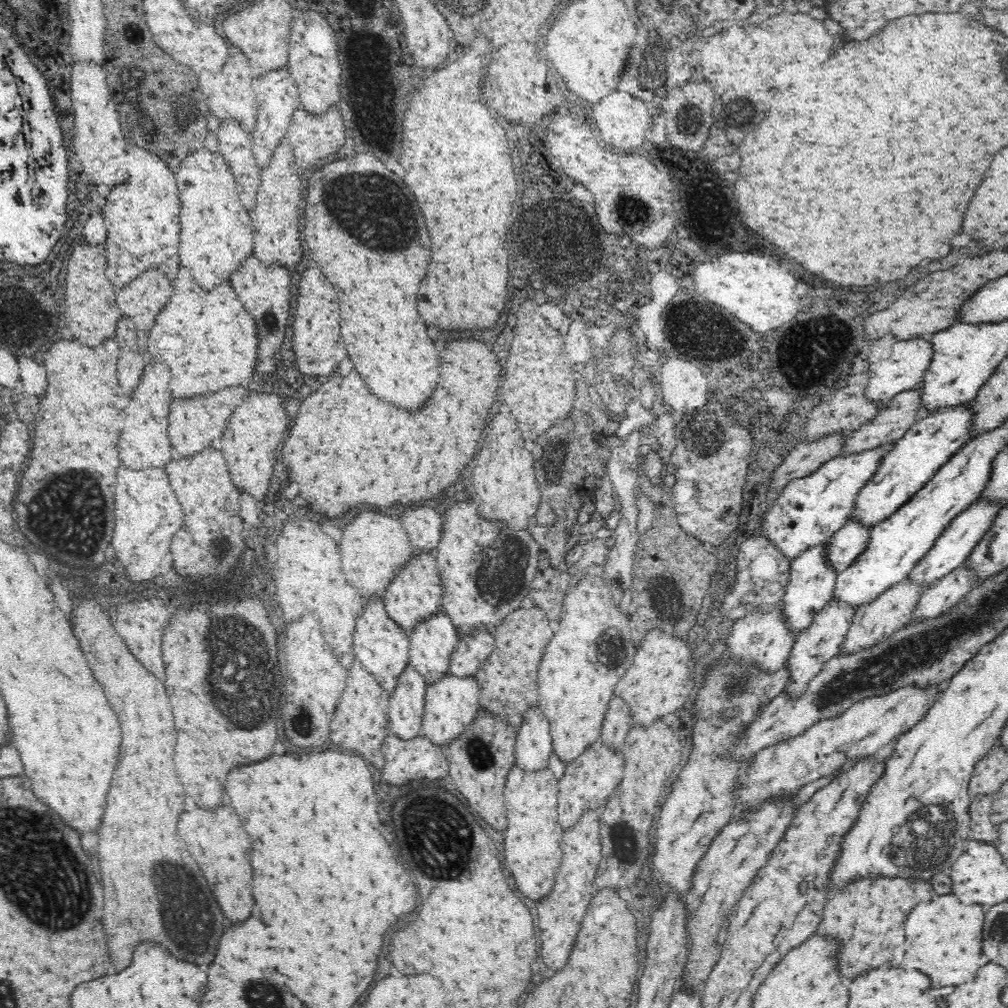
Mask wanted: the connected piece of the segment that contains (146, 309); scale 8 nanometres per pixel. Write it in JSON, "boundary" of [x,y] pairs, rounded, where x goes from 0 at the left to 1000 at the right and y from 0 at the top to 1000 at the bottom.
{"boundary":[[[147,266],[123,286],[119,286],[115,298],[119,308],[131,313],[139,327],[149,327],[155,312],[167,300],[169,288],[169,276],[161,266]]]}

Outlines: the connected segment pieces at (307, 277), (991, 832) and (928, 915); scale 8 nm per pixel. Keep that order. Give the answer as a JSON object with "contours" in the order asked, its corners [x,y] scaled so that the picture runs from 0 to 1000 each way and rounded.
{"contours":[[[[304,264],[300,276],[296,276],[296,295],[292,296],[290,314],[290,347],[294,351],[296,367],[306,373],[327,371],[343,353],[343,341],[335,323],[335,288],[331,288],[331,282],[315,264]]],[[[969,788],[963,793],[960,801],[960,808],[962,811],[960,831],[962,833],[974,834],[977,836],[984,836],[990,827],[988,818],[982,817],[982,810],[978,804],[982,804],[984,798],[984,791],[976,788]]],[[[929,889],[923,895],[911,897],[899,911],[899,944],[901,950],[923,952],[931,966],[933,978],[950,978],[962,974],[974,960],[974,899],[958,899],[950,889]]]]}

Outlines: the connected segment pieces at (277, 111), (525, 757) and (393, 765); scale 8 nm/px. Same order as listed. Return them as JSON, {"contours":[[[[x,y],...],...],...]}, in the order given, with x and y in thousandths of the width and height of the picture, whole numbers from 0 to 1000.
{"contours":[[[[270,67],[264,73],[256,75],[252,79],[252,89],[254,89],[254,99],[256,99],[256,117],[254,117],[254,125],[252,125],[252,153],[256,157],[258,163],[262,163],[266,159],[266,153],[260,155],[260,151],[264,147],[272,147],[272,139],[270,139],[270,131],[274,131],[272,135],[280,137],[284,135],[284,129],[288,129],[288,121],[292,121],[292,109],[296,109],[296,105],[300,105],[298,97],[296,97],[296,87],[292,83],[292,77],[288,75],[288,71],[284,67]]],[[[526,700],[518,718],[513,721],[511,732],[511,751],[514,759],[530,764],[540,760],[546,750],[546,716],[536,700]]],[[[387,726],[379,735],[379,748],[381,748],[379,772],[383,772],[389,778],[399,778],[399,776],[411,774],[411,772],[415,775],[438,774],[445,768],[445,756],[441,743],[442,741],[429,736],[429,733],[419,726],[404,733]]]]}

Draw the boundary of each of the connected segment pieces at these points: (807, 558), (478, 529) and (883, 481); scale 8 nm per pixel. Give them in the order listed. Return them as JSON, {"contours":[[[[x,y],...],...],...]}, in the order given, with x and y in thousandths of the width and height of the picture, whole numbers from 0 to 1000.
{"contours":[[[[818,540],[811,542],[811,544],[796,550],[796,553],[784,560],[784,573],[775,598],[775,607],[779,622],[789,633],[806,619],[810,608],[813,607],[824,595],[824,587],[827,583],[830,568],[819,562],[817,555],[817,548],[819,547],[817,547],[817,544],[819,544]]],[[[456,498],[456,500],[448,500],[448,504],[444,506],[446,514],[439,516],[438,524],[437,538],[433,551],[434,563],[438,574],[439,591],[438,593],[438,601],[446,609],[449,614],[450,621],[453,622],[453,629],[465,628],[472,622],[482,622],[488,627],[488,623],[506,607],[513,604],[516,597],[520,593],[525,592],[528,586],[529,573],[532,572],[537,562],[534,560],[535,554],[539,550],[536,541],[526,532],[526,528],[520,530],[512,530],[510,525],[506,524],[506,536],[502,532],[503,524],[500,524],[501,518],[494,515],[478,514],[474,510],[474,502],[470,502],[468,498]]],[[[963,401],[909,417],[899,432],[889,438],[873,455],[867,472],[851,485],[841,517],[863,525],[883,514],[911,486],[915,485],[952,444],[960,438],[963,421]]]]}

